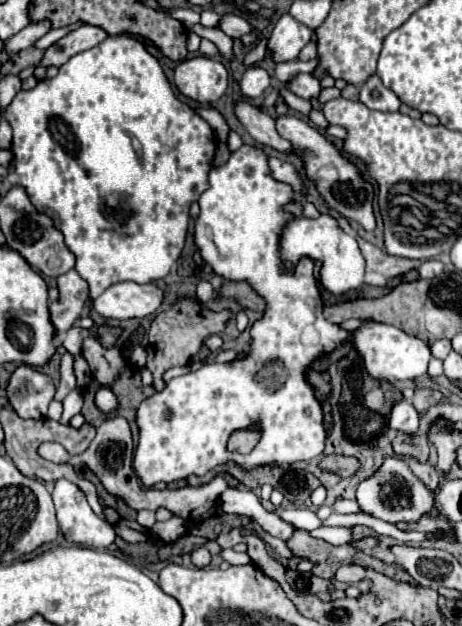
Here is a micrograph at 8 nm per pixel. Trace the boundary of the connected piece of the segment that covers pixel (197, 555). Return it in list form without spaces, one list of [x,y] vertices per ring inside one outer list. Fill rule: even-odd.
[[[198,547],[198,549],[194,549],[194,551],[190,553],[190,559],[192,559],[192,563],[194,563],[196,567],[206,567],[206,565],[210,563],[210,553],[208,553],[206,547]]]

